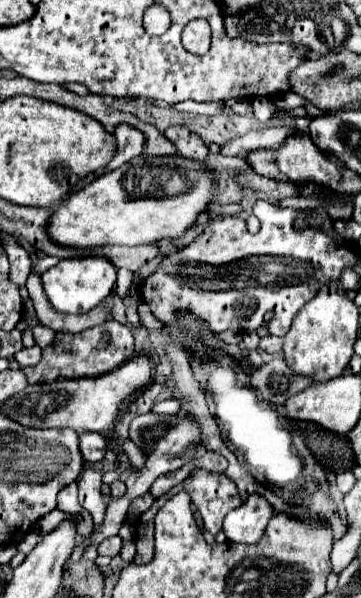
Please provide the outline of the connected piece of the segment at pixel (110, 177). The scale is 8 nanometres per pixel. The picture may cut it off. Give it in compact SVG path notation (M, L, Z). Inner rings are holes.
M136 156L118 170L104 172L96 180L88 182L82 190L70 194L60 202L50 214L50 224L46 230L54 244L72 248L92 248L92 246L140 246L160 242L164 238L180 238L188 228L196 224L196 218L206 212L212 196L212 176L202 162L182 158L182 156Z

